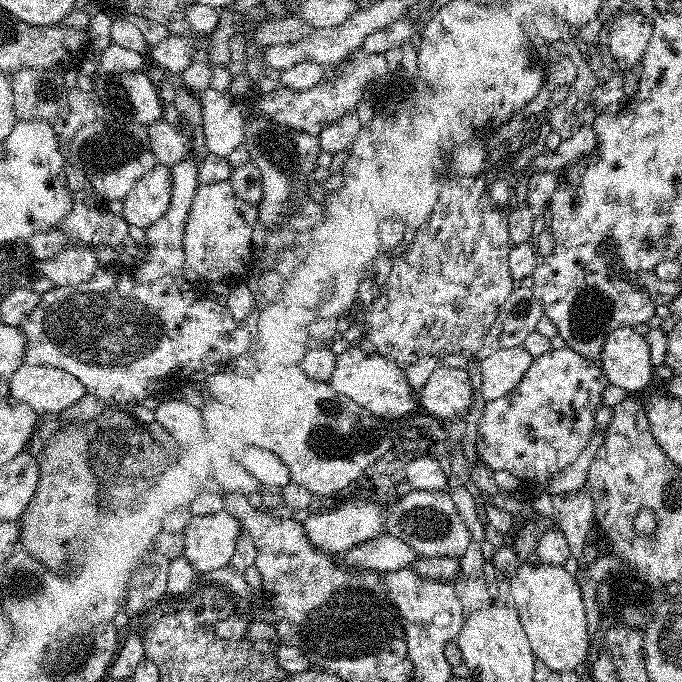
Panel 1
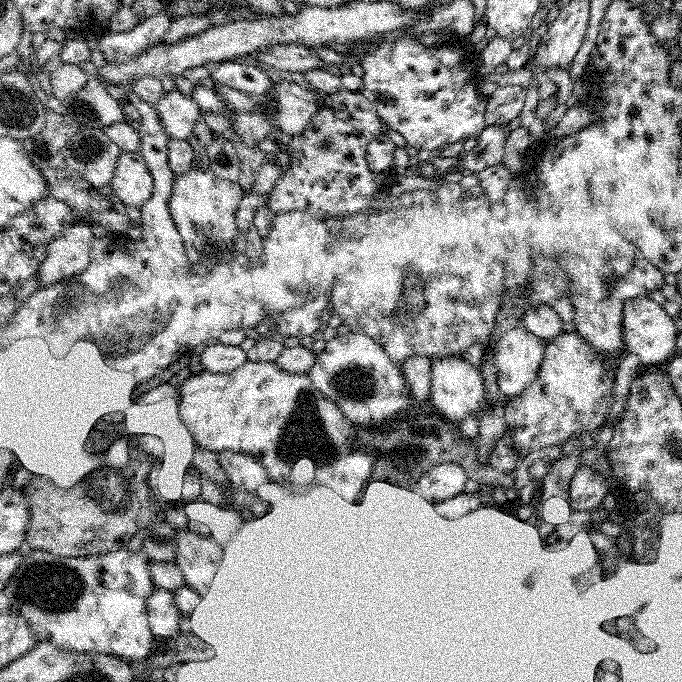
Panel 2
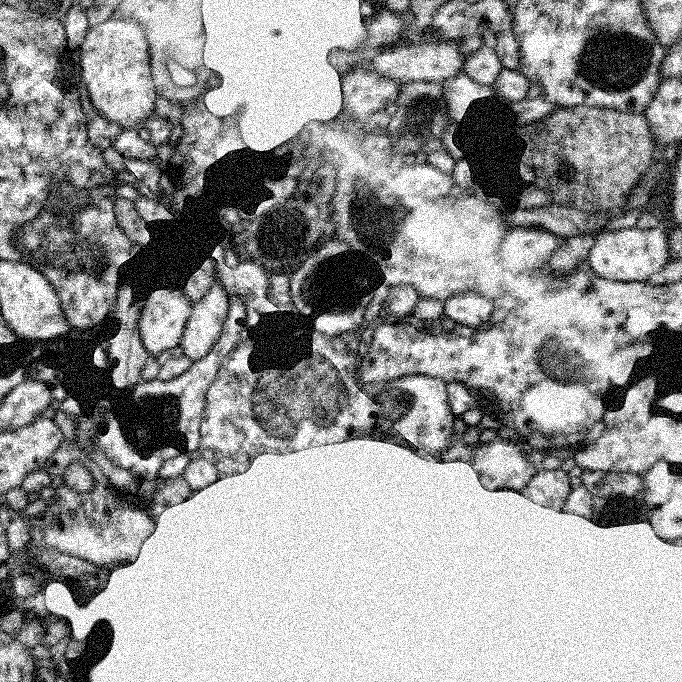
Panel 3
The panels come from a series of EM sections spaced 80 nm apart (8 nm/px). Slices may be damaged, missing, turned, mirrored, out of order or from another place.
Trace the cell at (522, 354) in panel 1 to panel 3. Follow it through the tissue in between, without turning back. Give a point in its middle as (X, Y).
(203, 328)

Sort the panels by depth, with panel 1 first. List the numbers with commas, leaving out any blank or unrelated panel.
1, 2, 3

